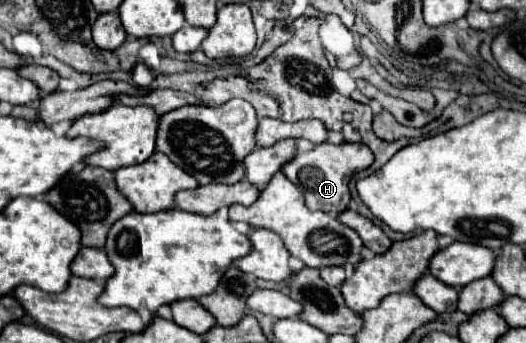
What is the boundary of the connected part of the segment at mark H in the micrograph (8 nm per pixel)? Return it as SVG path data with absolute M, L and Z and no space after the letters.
M296 139L296 157L284 165L284 175L304 193L306 205L312 211L324 211L324 213L334 213L334 217L348 207L350 201L350 191L348 191L348 181L356 171L362 171L370 167L374 161L372 151L366 145L356 145L356 143L320 143L314 145L306 139Z

